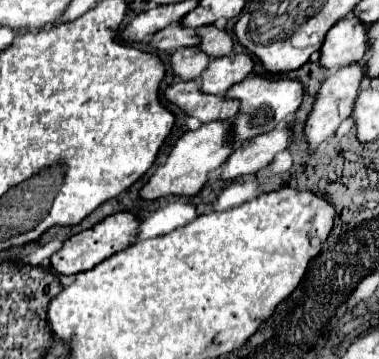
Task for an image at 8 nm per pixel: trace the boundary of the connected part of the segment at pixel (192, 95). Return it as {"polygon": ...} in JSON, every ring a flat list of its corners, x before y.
{"polygon":[[183,80,165,90,165,98,185,110,187,116,197,116,201,122,231,120,239,114,239,102,227,102,223,96,203,94,199,82]]}

